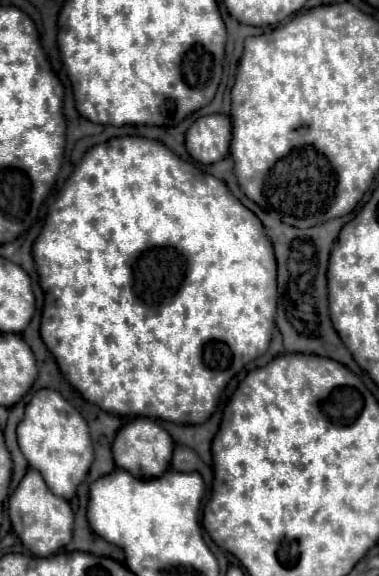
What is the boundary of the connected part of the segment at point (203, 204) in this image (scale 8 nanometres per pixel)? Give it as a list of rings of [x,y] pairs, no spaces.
[[[142,136],[110,138],[104,144],[90,148],[72,176],[64,184],[49,207],[40,236],[32,246],[34,264],[44,290],[42,310],[42,340],[58,362],[64,378],[92,404],[116,416],[148,416],[180,424],[202,424],[214,412],[224,386],[234,378],[244,364],[262,356],[268,350],[274,314],[276,314],[276,258],[272,242],[264,234],[260,220],[232,196],[228,186],[204,174],[194,164],[178,158],[158,140]]]

